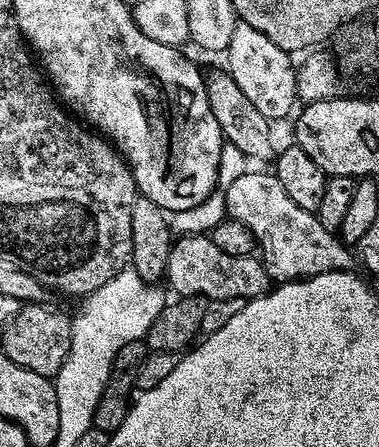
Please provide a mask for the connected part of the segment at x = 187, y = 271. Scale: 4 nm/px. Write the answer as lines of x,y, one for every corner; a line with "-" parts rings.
193,234
190,238
178,237
173,243
173,250
169,254
169,268
167,271
167,286
174,295
186,298
192,294
201,294
207,299
215,298
244,298
246,300
251,298
260,298
263,294
268,294
271,289
271,279
269,273
265,270
265,263
261,261
260,257
257,256
227,256
227,252
223,252
220,248
215,248
212,237
205,236
205,238
200,238
199,235

